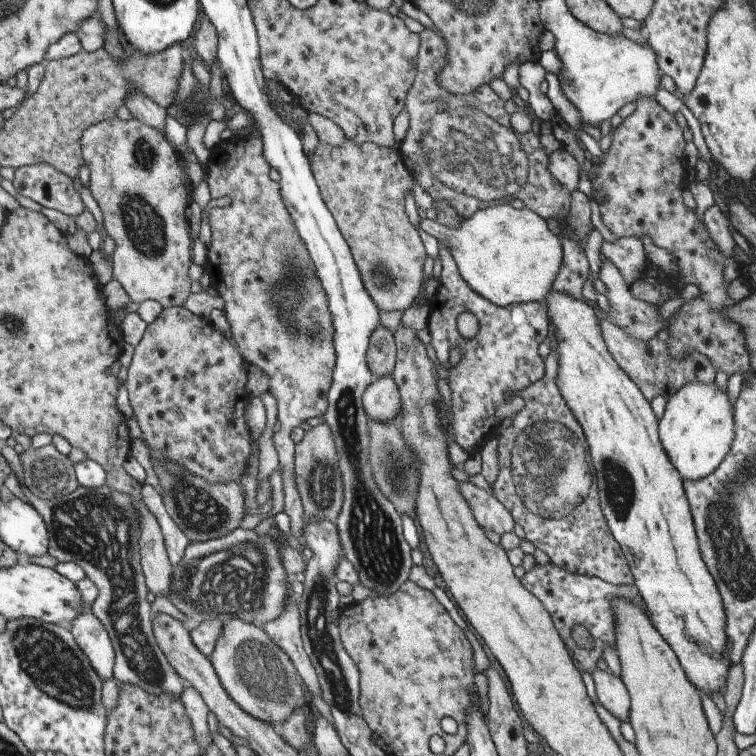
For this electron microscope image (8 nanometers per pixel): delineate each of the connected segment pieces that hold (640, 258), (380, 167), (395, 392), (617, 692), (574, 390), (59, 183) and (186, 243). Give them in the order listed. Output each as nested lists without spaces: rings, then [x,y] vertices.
[[[626,236],[619,237],[616,242],[603,240],[600,252],[606,260],[608,258],[612,260],[612,264],[620,270],[620,274],[628,285],[638,279],[644,270],[646,254],[640,239]]]
[[[346,137],[338,148],[318,143],[309,163],[372,300],[382,312],[406,310],[420,294],[427,253],[404,207],[413,178],[401,155],[376,144],[358,146]]]
[[[392,375],[374,379],[364,390],[363,407],[369,420],[390,424],[400,414],[401,406],[400,391]]]
[[[598,668],[592,672],[592,678],[599,703],[620,722],[628,721],[631,700],[622,679]]]
[[[549,290],[546,296],[546,312],[554,326],[558,344],[558,378],[556,384],[564,396],[570,412],[580,423],[587,445],[588,457],[594,470],[599,501],[604,518],[631,568],[634,585],[638,589],[650,622],[674,650],[688,682],[709,697],[723,693],[732,665],[726,653],[726,612],[723,598],[713,576],[704,562],[693,516],[683,480],[662,448],[659,438],[659,418],[654,414],[650,401],[637,384],[618,364],[606,348],[602,332],[598,328],[598,316],[590,303],[576,300],[566,292]]]
[[[38,162],[17,168],[11,182],[20,196],[73,218],[86,209],[73,180],[50,164]]]
[[[135,117],[123,121],[114,118],[86,128],[80,138],[85,165],[90,171],[89,189],[100,212],[106,234],[114,240],[113,278],[124,287],[133,302],[155,300],[163,308],[184,307],[191,293],[190,265],[193,241],[186,222],[185,210],[192,201],[192,186],[180,162],[180,154],[172,148],[164,133]]]

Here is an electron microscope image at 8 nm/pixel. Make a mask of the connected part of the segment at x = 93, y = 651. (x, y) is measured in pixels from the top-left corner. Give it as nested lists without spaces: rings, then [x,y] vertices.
[[[92,611],[84,612],[72,622],[69,631],[73,634],[80,650],[88,658],[88,662],[98,674],[102,682],[115,680],[114,663],[116,660],[115,650],[104,628],[104,625]]]

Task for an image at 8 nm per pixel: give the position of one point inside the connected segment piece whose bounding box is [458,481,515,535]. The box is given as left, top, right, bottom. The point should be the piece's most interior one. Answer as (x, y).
(487, 509)

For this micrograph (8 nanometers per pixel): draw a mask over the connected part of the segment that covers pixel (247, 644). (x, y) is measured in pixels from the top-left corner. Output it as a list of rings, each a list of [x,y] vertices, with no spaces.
[[[238,619],[224,623],[222,636],[218,636],[209,659],[232,702],[250,716],[268,722],[279,736],[283,735],[283,722],[297,708],[308,710],[309,697],[301,676],[287,654],[261,627]]]

